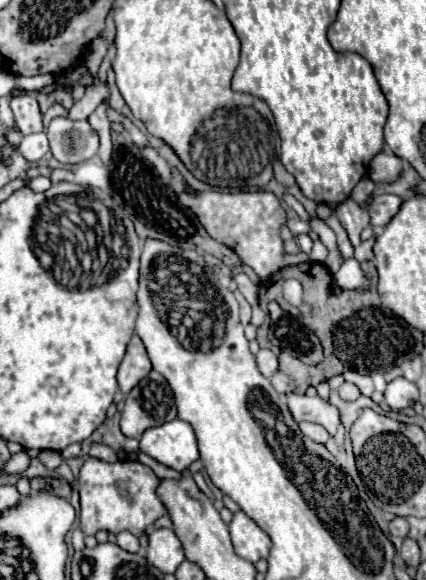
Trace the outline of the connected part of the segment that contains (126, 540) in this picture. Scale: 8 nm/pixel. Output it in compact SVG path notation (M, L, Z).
M122 531L120 535L116 535L116 543L118 543L122 549L130 551L130 553L138 553L138 551L140 551L138 537L132 535L132 533L128 533L128 531Z

